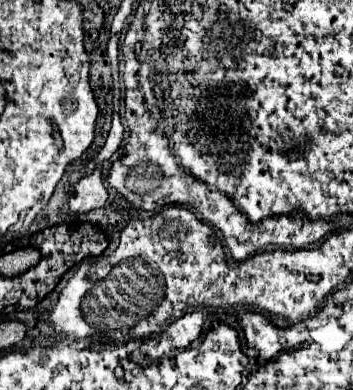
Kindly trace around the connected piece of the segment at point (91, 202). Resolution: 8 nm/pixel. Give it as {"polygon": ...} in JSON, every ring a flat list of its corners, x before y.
{"polygon":[[98,166,90,176,84,176,76,186,74,192,68,200,70,210,84,214,96,208,102,208,108,200,108,190,104,186,104,178,102,178,102,168]]}

